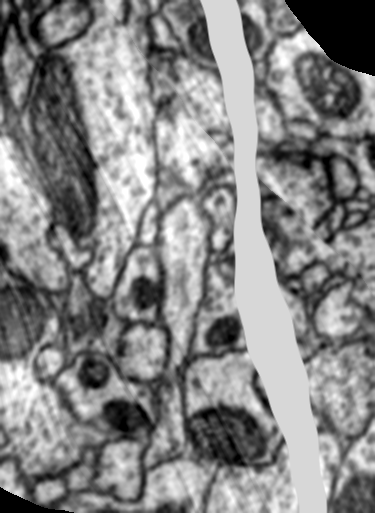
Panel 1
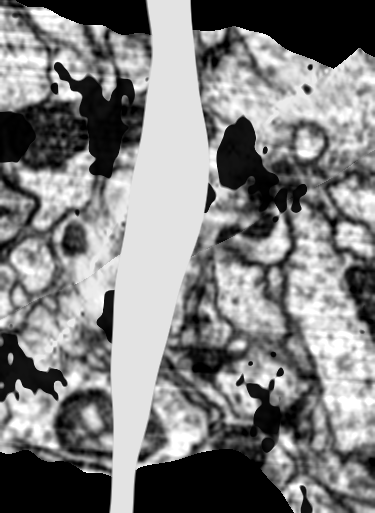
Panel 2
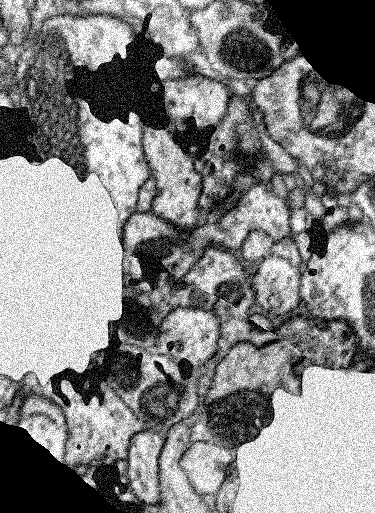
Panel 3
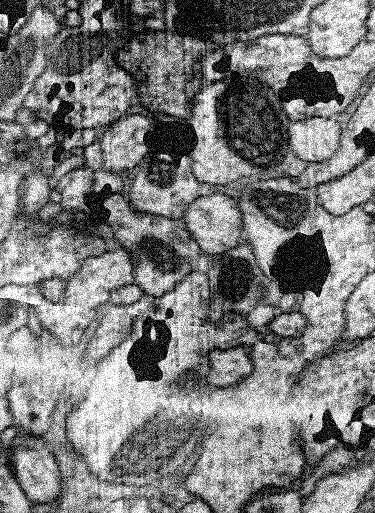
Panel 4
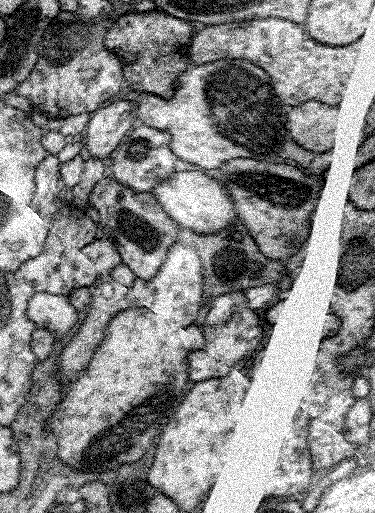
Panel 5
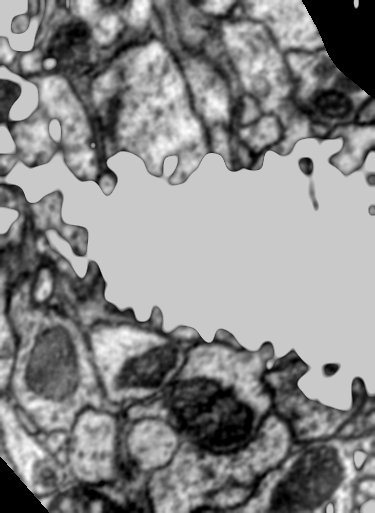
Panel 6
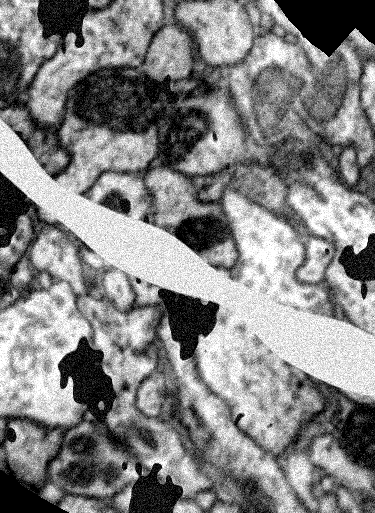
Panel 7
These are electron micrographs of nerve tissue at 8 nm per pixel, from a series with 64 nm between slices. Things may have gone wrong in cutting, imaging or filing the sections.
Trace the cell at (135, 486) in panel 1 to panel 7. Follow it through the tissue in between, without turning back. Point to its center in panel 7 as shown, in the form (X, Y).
(225, 34)

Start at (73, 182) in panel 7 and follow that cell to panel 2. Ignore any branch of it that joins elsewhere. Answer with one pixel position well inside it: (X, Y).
(54, 155)

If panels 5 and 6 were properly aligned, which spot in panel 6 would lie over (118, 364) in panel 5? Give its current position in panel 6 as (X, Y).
(171, 135)

